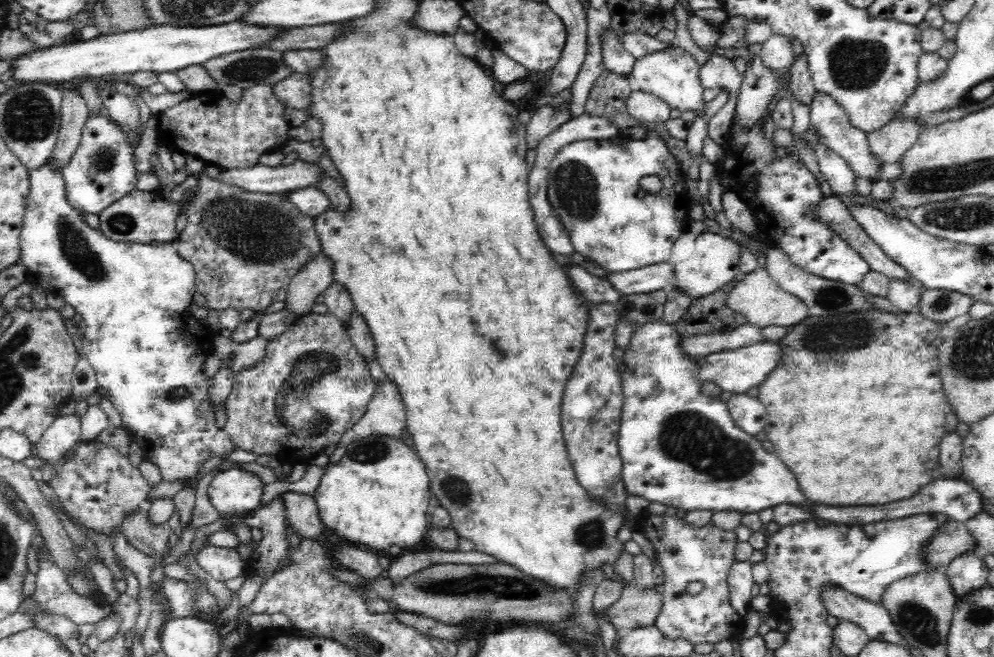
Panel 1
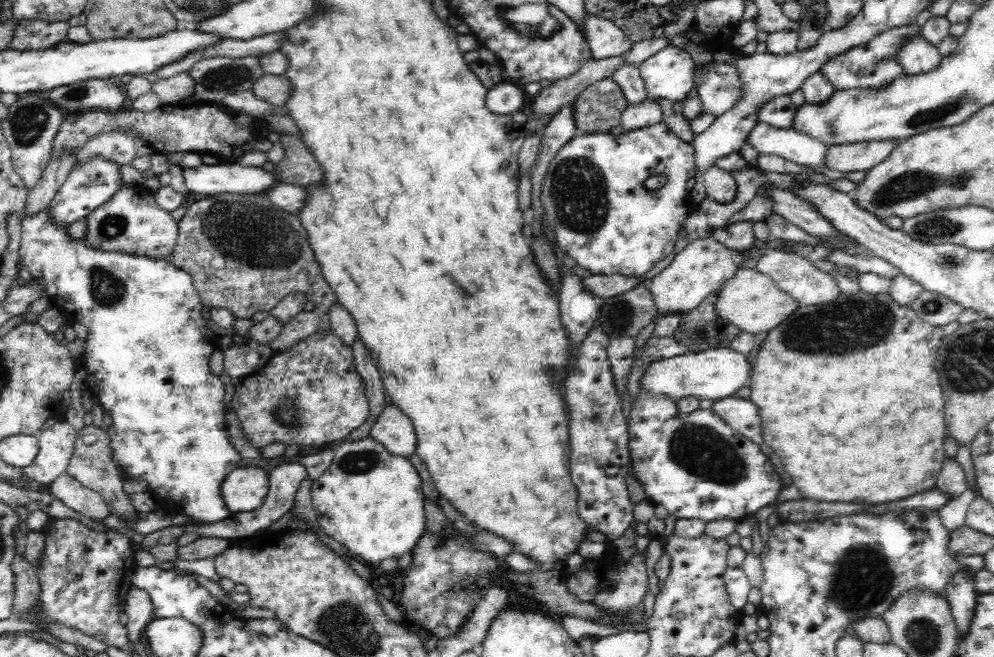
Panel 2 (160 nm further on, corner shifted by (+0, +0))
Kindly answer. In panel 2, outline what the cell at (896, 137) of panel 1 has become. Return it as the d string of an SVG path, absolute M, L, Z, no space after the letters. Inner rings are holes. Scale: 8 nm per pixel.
M884 141L829 146L822 166L843 173L864 172L888 158L894 144L895 141Z

